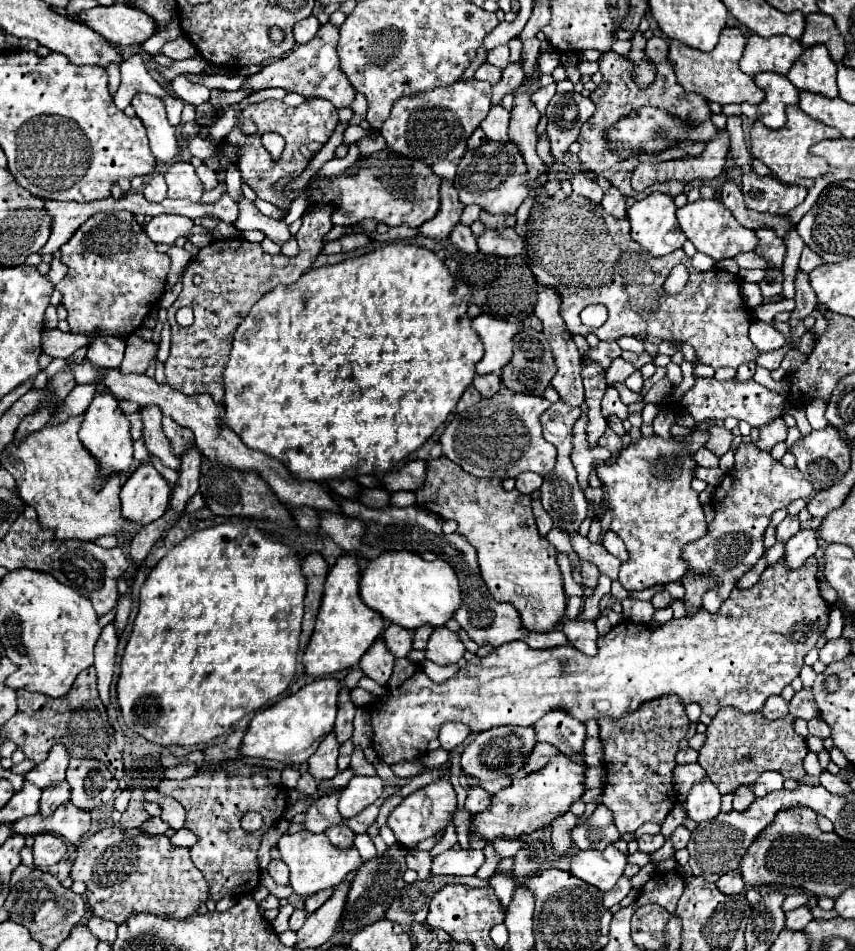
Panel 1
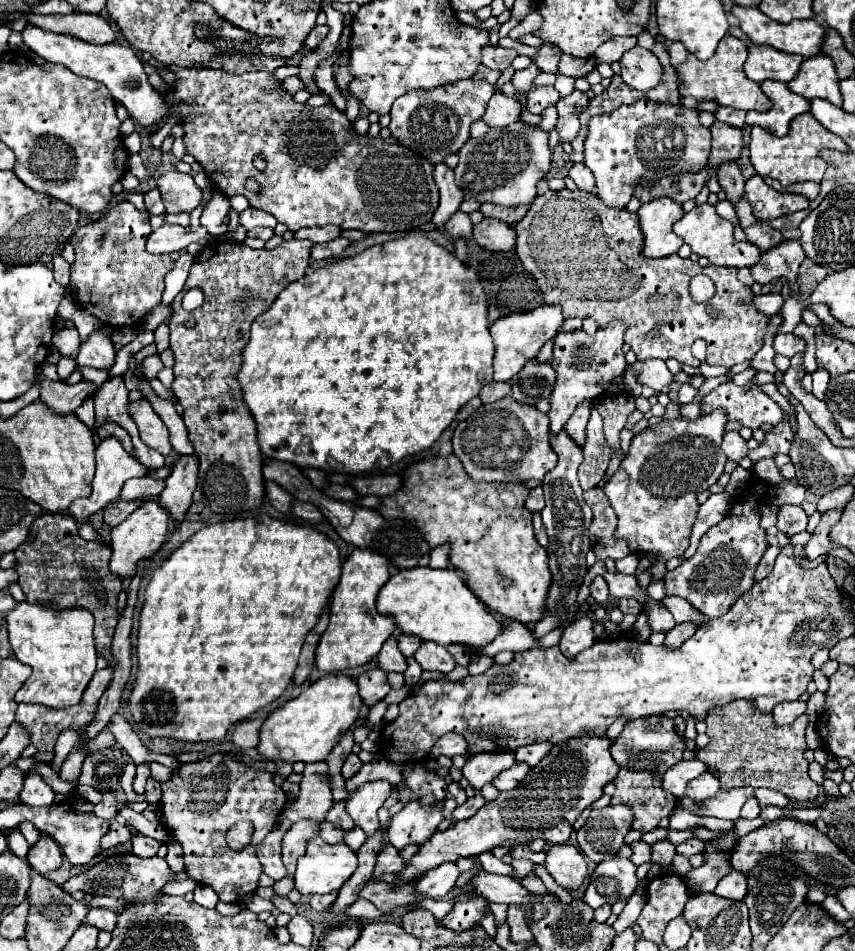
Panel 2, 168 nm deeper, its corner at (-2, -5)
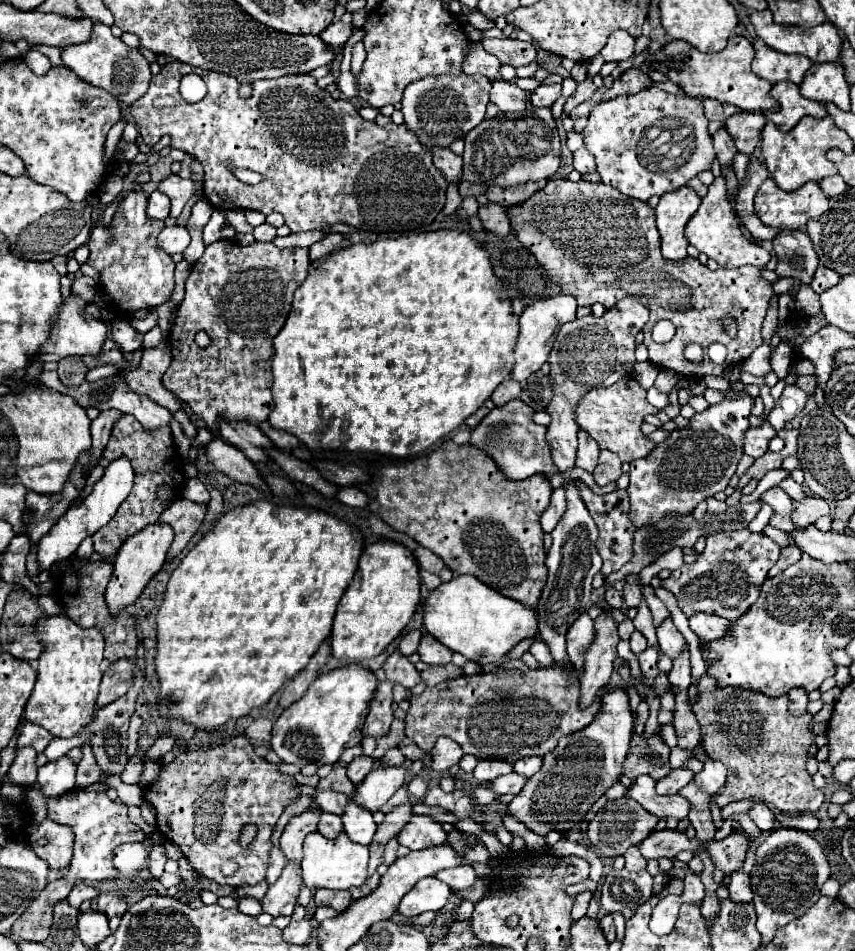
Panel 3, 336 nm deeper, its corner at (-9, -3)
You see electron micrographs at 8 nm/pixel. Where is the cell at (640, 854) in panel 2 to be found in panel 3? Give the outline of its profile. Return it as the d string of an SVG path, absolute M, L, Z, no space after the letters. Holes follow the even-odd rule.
M630 846L626 850L624 858L626 858L626 870L630 870L630 872L636 872L636 870L646 868L646 858L638 852L638 846Z

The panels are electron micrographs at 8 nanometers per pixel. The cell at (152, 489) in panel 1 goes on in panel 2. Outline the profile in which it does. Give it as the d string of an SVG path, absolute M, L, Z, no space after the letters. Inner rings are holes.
M143 498L141 506L131 512L131 516L127 516L127 520L123 520L119 526L113 528L111 532L111 550L113 550L113 556L111 556L111 570L115 574L119 574L121 578L125 576L133 576L135 572L135 564L143 558L149 558L153 556L161 544L165 542L165 534L167 534L167 526L169 526L169 518L167 518L167 512L165 508L159 508L159 502L157 500L151 500L151 498Z

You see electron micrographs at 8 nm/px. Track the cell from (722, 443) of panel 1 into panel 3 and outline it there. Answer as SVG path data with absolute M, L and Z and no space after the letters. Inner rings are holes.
M764 422L758 428L750 428L746 432L746 442L744 442L744 452L752 458L760 458L766 450L770 440L776 436L776 430L772 428L770 422Z

